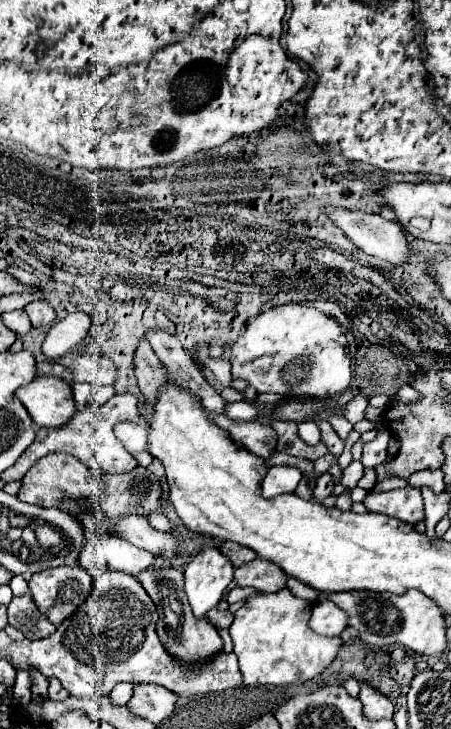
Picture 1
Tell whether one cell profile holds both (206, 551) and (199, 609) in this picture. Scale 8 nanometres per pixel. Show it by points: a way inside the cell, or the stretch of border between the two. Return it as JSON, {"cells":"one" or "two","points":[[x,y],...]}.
{"cells":"one","points":[[199,597]]}

